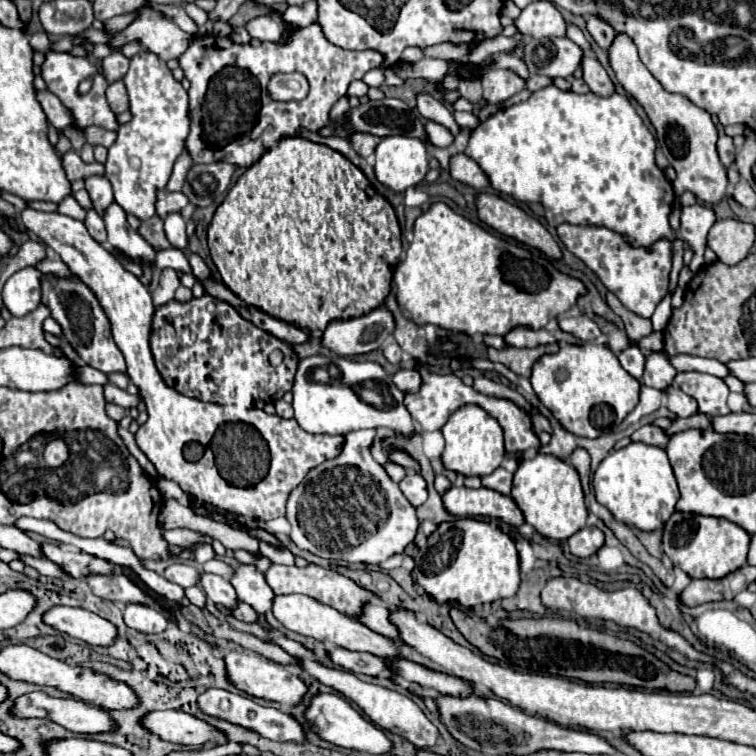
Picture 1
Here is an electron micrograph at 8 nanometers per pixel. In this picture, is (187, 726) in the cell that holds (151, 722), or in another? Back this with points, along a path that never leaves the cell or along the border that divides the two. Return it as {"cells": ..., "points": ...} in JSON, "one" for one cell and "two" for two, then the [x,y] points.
{"cells":"one","points":[[169,721]]}

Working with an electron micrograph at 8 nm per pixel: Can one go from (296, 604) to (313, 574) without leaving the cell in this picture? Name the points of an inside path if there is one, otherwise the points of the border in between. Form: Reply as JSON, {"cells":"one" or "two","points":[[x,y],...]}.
{"cells":"two","points":[[276,596],[305,594],[325,605],[334,607],[337,611],[347,615],[347,617],[356,618]]}

